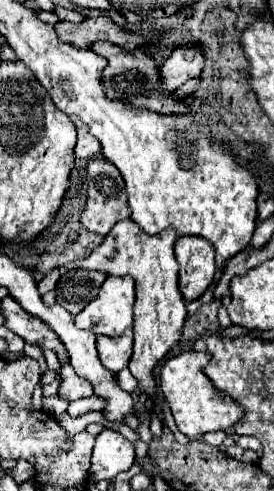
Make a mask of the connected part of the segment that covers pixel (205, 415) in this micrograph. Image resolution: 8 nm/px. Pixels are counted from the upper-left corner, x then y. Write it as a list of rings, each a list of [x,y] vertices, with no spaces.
[[[188,350],[174,358],[168,358],[160,372],[160,380],[162,380],[160,390],[170,404],[178,430],[186,434],[190,440],[206,432],[230,430],[244,416],[244,410],[240,404],[236,404],[232,398],[228,398],[228,394],[212,386],[212,380],[204,374],[204,366],[208,362],[210,362],[210,354]]]

